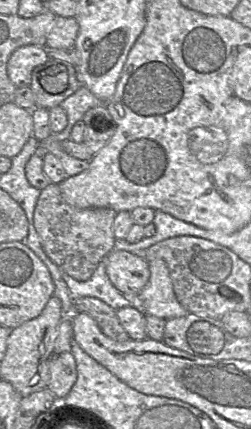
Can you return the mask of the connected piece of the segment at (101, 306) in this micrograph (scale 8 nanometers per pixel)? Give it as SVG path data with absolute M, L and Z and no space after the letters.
M76 298L74 299L74 312L86 313L91 316L101 331L112 340L122 342L130 339L117 317L116 310L100 299Z

